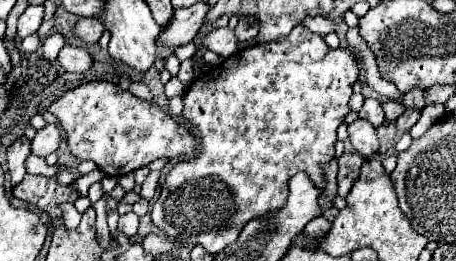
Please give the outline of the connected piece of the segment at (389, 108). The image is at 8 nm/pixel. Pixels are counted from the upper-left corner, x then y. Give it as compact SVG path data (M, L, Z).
M386 101L384 105L384 113L386 113L386 121L396 121L404 111L406 111L406 105L400 103L400 101Z

